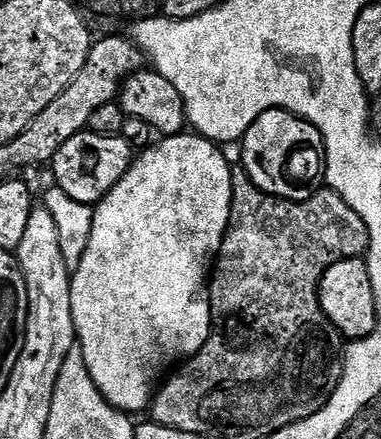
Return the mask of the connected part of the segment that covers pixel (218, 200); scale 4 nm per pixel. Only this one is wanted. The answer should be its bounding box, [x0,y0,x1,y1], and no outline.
[70,132,232,416]

